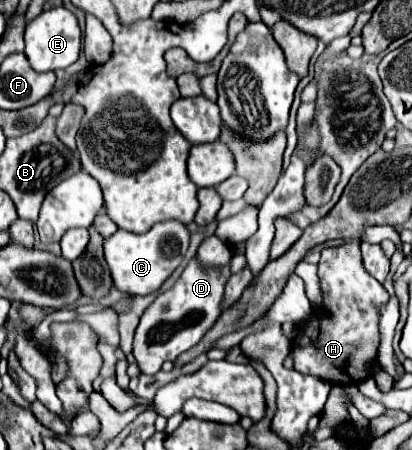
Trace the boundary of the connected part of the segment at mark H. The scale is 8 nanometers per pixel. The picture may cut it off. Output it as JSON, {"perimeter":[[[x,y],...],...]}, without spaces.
{"perimeter":[[[355,240],[321,250],[319,278],[329,312],[315,312],[295,338],[291,350],[295,370],[299,370],[301,374],[319,376],[327,382],[355,384],[367,378],[371,366],[369,362],[373,362],[373,356],[377,356],[377,308],[389,300],[389,294],[383,284],[379,284],[373,276],[369,276],[369,272],[365,272],[365,266],[361,264],[359,242]]]}

